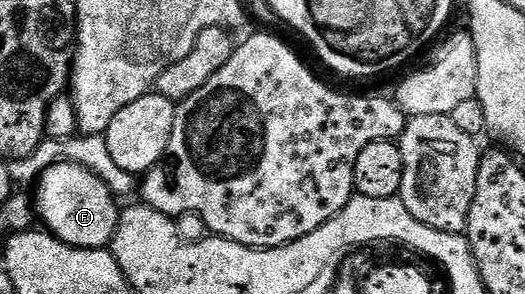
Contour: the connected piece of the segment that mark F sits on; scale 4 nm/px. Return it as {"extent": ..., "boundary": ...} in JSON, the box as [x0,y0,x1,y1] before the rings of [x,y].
{"extent":[36,164,118,248],"boundary":[[[53,164],[36,181],[36,212],[45,231],[77,248],[106,248],[118,233],[116,193],[102,177],[82,164]]]}

